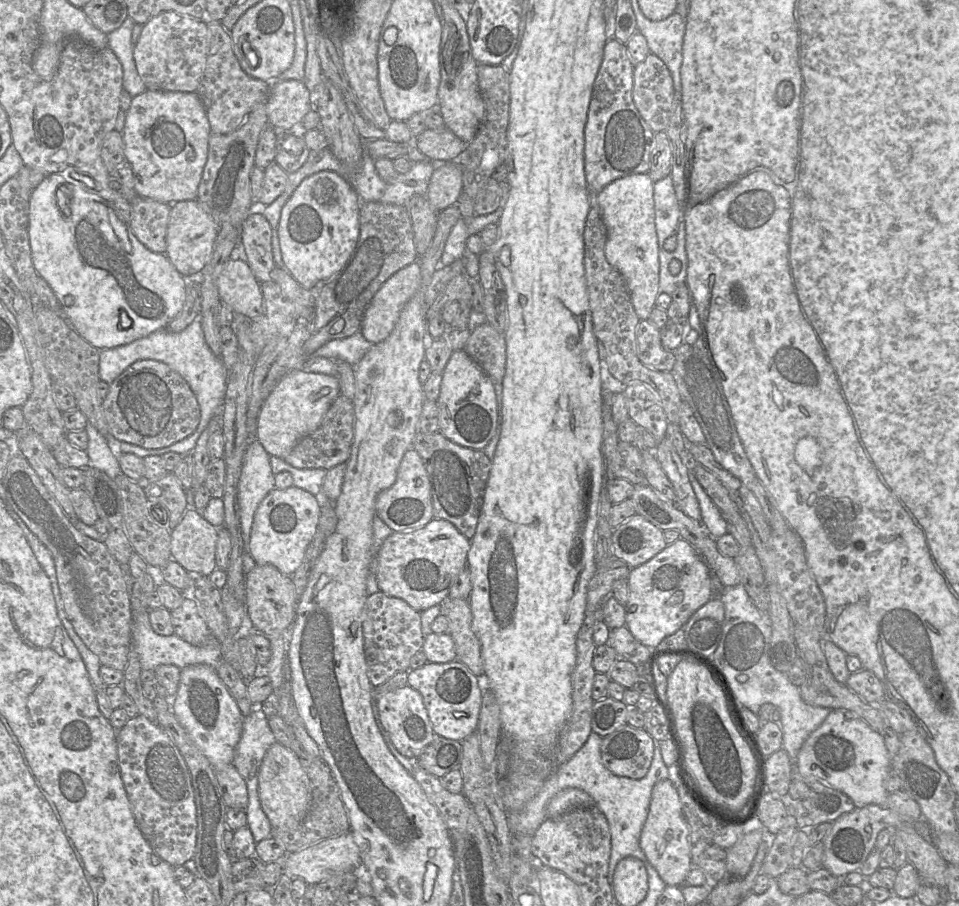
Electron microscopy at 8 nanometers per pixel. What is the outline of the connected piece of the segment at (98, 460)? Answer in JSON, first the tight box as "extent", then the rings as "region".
{"extent":[85,423,122,479],"region":[[[90,423],[86,425],[85,431],[88,435],[88,446],[85,451],[89,456],[89,466],[115,479],[122,473],[118,461],[119,455],[115,450],[115,442],[117,439],[111,435],[102,435]]]}

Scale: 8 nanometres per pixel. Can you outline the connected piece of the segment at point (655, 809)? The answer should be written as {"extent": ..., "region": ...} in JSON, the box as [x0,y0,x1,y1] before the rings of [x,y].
{"extent":[639,779,693,886],"region":[[[669,779],[658,781],[652,789],[649,811],[641,831],[639,844],[647,861],[655,868],[667,886],[686,885],[686,877],[693,867],[689,826],[682,812],[677,789]]]}

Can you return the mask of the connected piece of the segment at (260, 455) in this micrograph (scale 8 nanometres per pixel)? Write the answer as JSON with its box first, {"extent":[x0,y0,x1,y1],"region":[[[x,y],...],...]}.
{"extent":[238,439,275,551],"region":[[[251,439],[244,456],[238,488],[239,518],[246,551],[256,510],[265,496],[275,488],[270,457],[257,439]]]}

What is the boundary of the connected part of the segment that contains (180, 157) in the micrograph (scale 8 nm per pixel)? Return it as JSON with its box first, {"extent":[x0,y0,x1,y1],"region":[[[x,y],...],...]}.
{"extent":[124,92,212,204],"region":[[[145,92],[132,98],[126,112],[124,140],[125,162],[128,162],[134,175],[135,193],[167,204],[197,199],[198,186],[208,157],[209,139],[212,134],[202,101],[196,92]]]}

